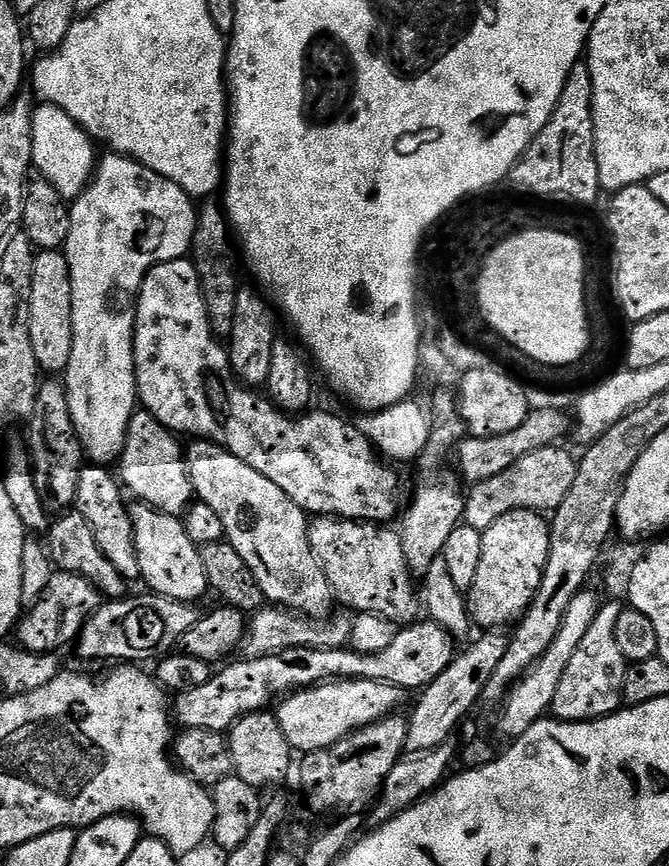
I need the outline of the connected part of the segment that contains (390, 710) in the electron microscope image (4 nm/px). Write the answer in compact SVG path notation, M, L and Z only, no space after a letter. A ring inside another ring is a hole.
M333 680L291 693L279 701L274 715L288 743L297 753L307 754L333 748L347 740L351 732L393 715L406 696L405 689L373 680ZM280 708L280 709L279 709Z

